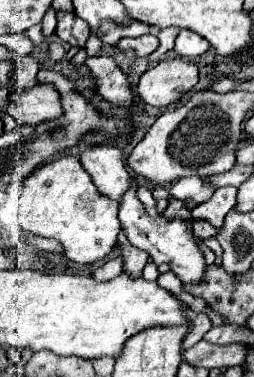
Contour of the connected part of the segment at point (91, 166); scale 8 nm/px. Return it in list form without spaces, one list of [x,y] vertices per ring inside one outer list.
[[[114,141],[86,147],[80,153],[80,163],[90,173],[98,191],[110,199],[120,201],[122,193],[130,187],[130,173],[126,171],[122,149]]]

